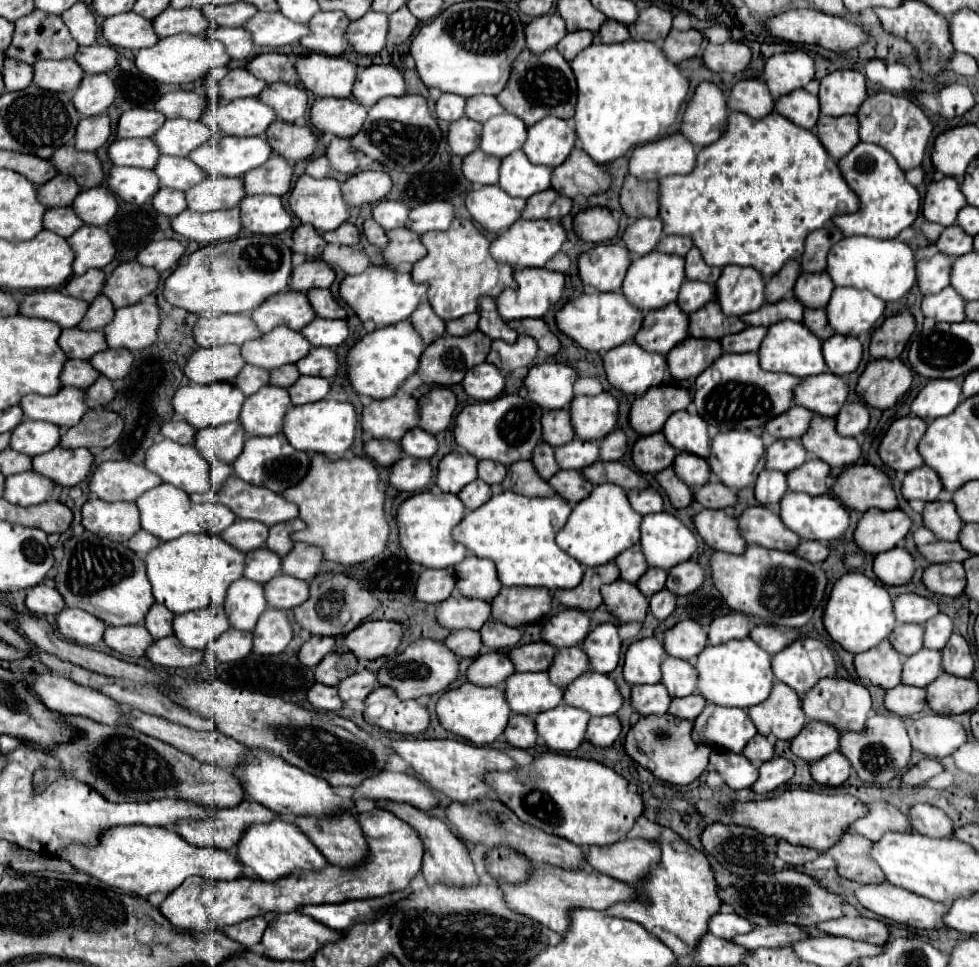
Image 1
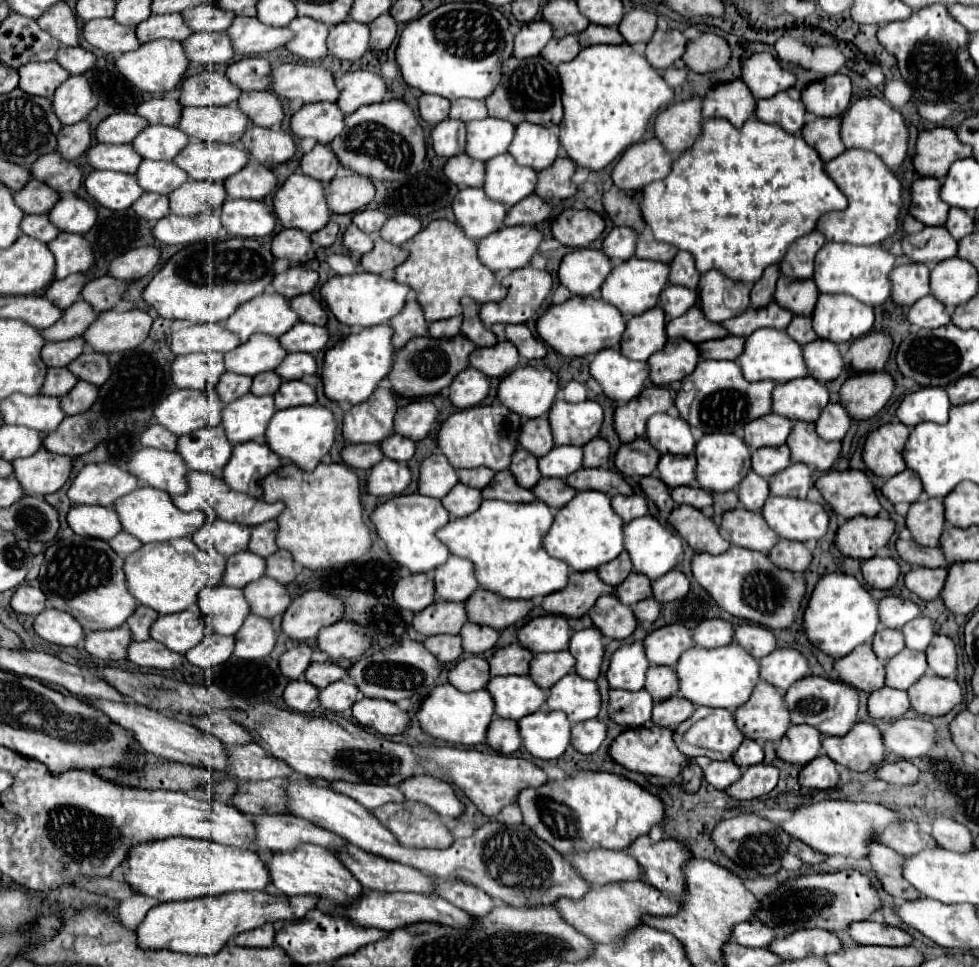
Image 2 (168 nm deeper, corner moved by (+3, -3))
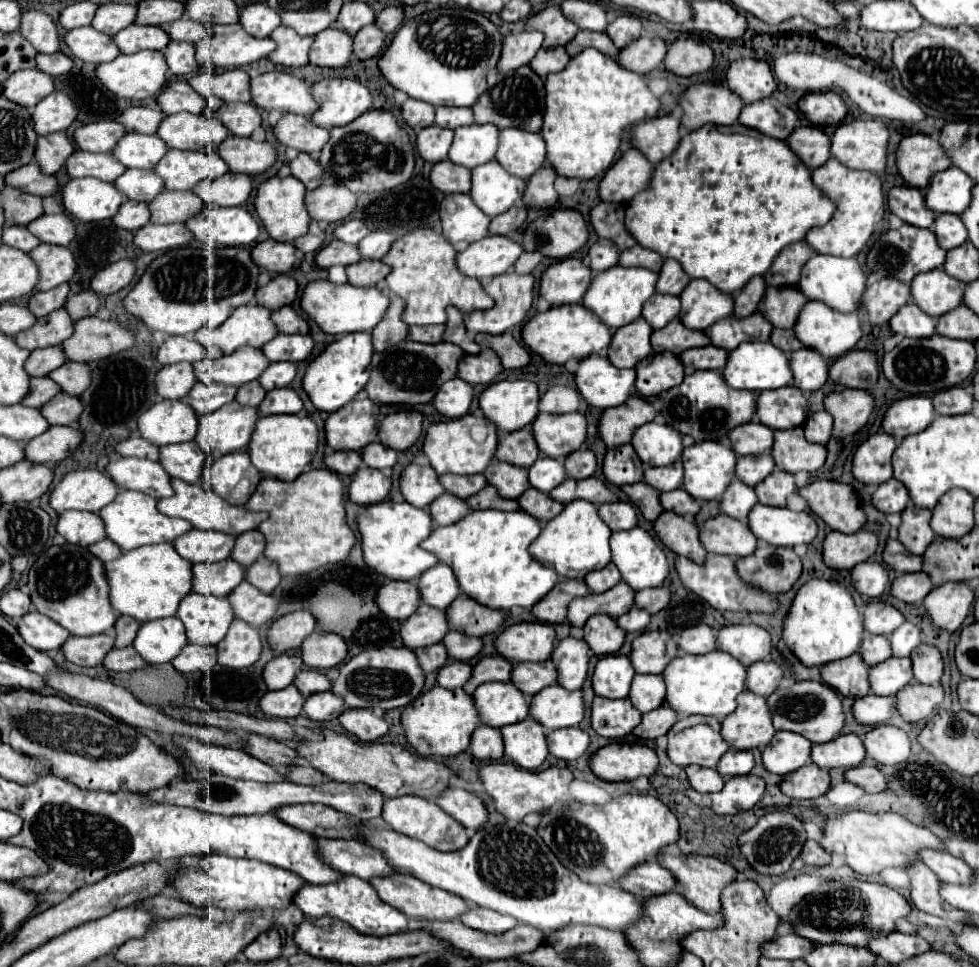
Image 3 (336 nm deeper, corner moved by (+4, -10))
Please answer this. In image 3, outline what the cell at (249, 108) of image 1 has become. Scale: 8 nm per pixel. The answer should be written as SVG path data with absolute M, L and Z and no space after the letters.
M194 113L168 115L158 129L158 135L170 149L202 151L210 145L218 147L230 133L218 119L208 119Z

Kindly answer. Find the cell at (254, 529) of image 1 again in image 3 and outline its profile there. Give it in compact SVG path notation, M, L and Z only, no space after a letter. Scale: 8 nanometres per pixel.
M192 529L174 541L176 551L192 563L218 563L230 557L236 537L220 531Z

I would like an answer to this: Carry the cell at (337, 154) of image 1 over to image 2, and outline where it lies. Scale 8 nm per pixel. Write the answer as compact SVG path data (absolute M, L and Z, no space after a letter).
M317 144L311 152L303 154L303 158L301 158L301 170L307 176L311 176L323 184L327 184L335 178L337 166L339 166L339 162L337 162L337 156L333 154L333 150L329 150L327 146L321 146L321 144Z

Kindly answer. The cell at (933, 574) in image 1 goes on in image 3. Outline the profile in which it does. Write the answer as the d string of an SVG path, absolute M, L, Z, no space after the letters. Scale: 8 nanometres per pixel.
M924 571L900 575L892 581L892 595L900 601L914 603L914 605L920 605L932 589L934 589L932 579L928 579Z

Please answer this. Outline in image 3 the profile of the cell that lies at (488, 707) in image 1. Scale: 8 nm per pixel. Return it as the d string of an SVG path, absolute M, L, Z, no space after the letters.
M436 685L404 709L402 725L406 729L408 743L418 751L418 755L450 757L470 747L470 737L480 725L480 713L474 705L474 697L464 693L464 689L450 691Z

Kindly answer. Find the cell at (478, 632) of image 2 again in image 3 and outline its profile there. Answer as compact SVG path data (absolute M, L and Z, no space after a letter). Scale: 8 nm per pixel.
M450 631L442 639L442 643L448 649L448 657L452 657L456 661L470 661L482 651L482 639L480 637L468 637L468 635L456 633L456 631Z

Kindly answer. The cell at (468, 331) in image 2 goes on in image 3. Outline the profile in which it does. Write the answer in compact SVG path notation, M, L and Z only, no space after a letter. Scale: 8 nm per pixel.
M448 307L446 313L448 313L448 323L446 323L446 331L444 331L444 341L450 341L454 345L460 345L466 353L472 353L472 355L480 353L482 347L466 335L462 311L456 309L456 307Z

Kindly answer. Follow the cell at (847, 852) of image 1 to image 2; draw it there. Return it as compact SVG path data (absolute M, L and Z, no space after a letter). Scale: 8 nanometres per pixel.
M873 844L871 854L869 854L869 862L873 864L885 892L893 894L893 898L897 902L901 900L915 900L921 898L921 892L917 892L917 888L913 888L905 878L903 878L903 862L905 856L895 852L889 846L883 844Z

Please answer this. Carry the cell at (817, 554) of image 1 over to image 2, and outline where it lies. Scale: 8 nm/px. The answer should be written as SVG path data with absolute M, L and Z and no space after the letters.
M779 540L769 550L769 560L777 568L785 568L785 570L791 570L791 572L805 572L805 568L809 566L811 558L813 558L813 554L801 542Z

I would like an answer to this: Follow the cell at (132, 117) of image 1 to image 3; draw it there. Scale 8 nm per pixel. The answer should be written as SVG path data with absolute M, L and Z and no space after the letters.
M96 121L82 125L74 133L76 147L82 151L112 151L116 147L116 141L124 137L124 125L118 125L118 121Z

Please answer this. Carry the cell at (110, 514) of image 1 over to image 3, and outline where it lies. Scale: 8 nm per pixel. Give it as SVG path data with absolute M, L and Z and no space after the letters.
M64 511L56 523L56 531L72 545L92 545L96 541L106 539L104 521L100 521L98 513L84 511Z

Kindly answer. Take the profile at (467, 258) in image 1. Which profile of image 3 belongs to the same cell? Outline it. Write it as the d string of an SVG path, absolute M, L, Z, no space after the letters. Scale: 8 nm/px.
M414 229L410 235L394 241L392 249L384 261L392 267L392 273L386 277L388 289L406 301L404 321L408 325L434 325L448 319L446 307L454 305L462 313L472 313L476 309L490 309L494 305L492 297L484 291L482 283L472 277L464 277L456 269L458 251L454 245L432 229Z

